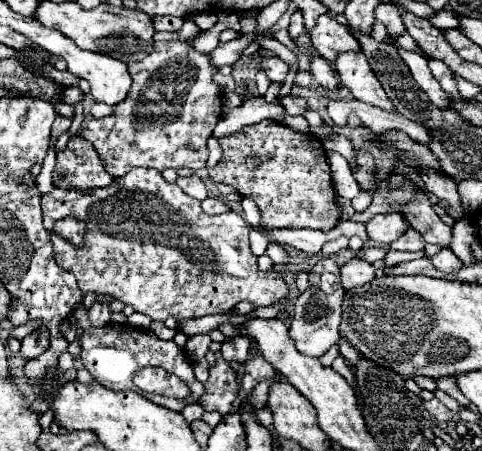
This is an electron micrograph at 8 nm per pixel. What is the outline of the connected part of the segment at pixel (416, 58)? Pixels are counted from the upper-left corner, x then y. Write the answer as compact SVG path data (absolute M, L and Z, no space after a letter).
M399 50L399 56L401 56L403 62L409 66L415 82L427 92L427 96L431 98L431 102L433 102L439 110L447 110L447 108L449 108L447 94L443 92L443 88L439 86L439 82L437 82L435 76L431 74L431 70L429 70L429 66L427 66L427 58L425 58L423 54L405 52L405 50Z

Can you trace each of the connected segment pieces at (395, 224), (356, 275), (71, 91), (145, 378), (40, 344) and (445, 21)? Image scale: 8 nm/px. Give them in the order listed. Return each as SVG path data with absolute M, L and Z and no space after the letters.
M377 214L365 226L375 244L391 244L405 232L405 222L399 214Z
M359 258L349 260L347 264L341 266L341 282L345 290L355 290L375 278L375 268Z
M69 86L69 88L65 88L63 92L61 92L61 98L63 98L63 102L67 102L67 104L79 104L81 102L81 98L83 98L83 92L81 92L81 88L79 86Z
M141 368L135 374L133 384L145 394L165 394L175 398L175 376L163 372L163 368Z
M35 330L21 340L21 354L29 360L39 356L49 346L49 336L45 330Z
M439 10L433 18L431 18L431 24L441 28L441 30L447 30L447 28L459 28L459 22L455 18L455 12L451 10Z

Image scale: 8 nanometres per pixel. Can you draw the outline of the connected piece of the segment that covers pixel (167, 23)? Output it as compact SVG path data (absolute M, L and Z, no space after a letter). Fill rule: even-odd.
M159 16L159 18L153 18L153 24L157 32L177 32L183 26L183 18Z

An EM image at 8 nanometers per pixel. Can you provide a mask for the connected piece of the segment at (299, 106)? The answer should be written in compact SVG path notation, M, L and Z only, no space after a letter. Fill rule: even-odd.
M289 94L289 96L285 96L283 100L279 100L285 108L287 108L287 112L289 114L303 114L303 110L307 108L305 106L305 100L303 98L299 98L299 96L293 96L293 94Z

